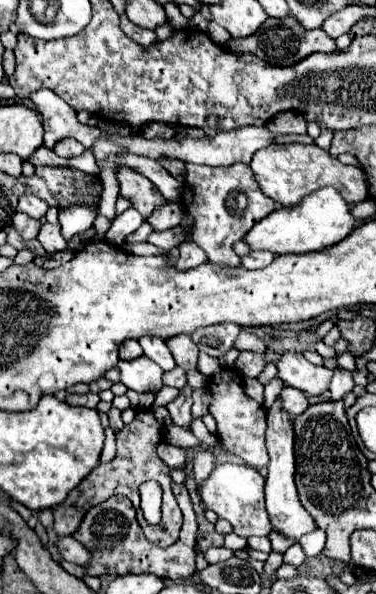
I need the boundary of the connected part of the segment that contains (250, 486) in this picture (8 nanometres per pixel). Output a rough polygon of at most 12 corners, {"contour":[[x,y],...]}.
{"contour":[[215,466],[199,496],[237,536],[269,536],[265,478]]}

